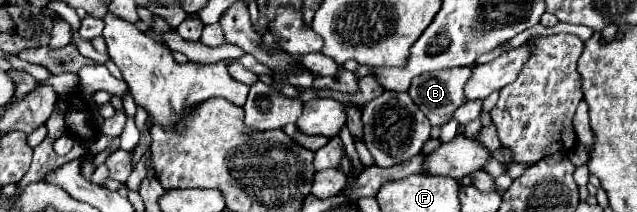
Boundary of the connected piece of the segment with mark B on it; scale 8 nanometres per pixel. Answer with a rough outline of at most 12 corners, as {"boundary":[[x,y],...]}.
{"boundary":[[471,67],[413,79],[409,95],[441,127],[463,103]]}

